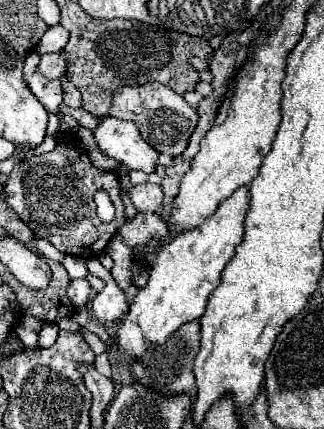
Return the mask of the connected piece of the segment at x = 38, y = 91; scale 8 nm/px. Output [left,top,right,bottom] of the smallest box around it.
[24,50,62,112]

